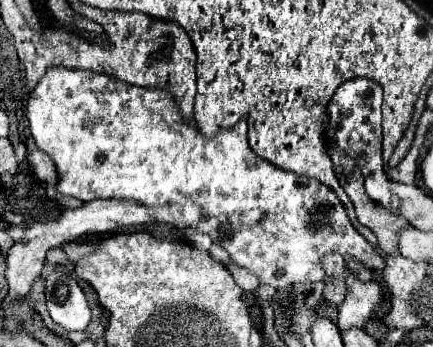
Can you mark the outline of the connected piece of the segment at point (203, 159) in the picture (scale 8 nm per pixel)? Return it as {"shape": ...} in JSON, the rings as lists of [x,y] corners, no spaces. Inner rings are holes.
{"shape":[[[51,66],[45,72],[45,76],[37,82],[35,90],[29,94],[29,100],[27,100],[27,120],[29,120],[29,130],[31,130],[31,136],[33,136],[35,144],[37,144],[37,148],[43,150],[45,154],[49,154],[49,158],[57,166],[57,172],[59,172],[57,190],[61,194],[75,196],[75,198],[79,198],[83,202],[91,202],[91,200],[97,200],[97,198],[103,198],[103,200],[107,200],[107,198],[135,200],[141,206],[149,208],[151,216],[157,222],[161,222],[161,224],[167,222],[167,224],[173,224],[175,228],[181,228],[181,230],[183,228],[195,228],[199,232],[209,234],[215,244],[223,246],[229,252],[231,260],[237,266],[251,270],[261,280],[261,284],[269,284],[273,288],[285,288],[285,286],[291,286],[291,284],[297,284],[297,282],[319,282],[323,278],[321,256],[325,256],[329,252],[339,252],[343,258],[355,258],[369,270],[383,270],[385,268],[385,260],[351,226],[349,216],[345,212],[345,206],[341,204],[341,200],[337,198],[337,194],[329,186],[323,186],[315,178],[305,178],[305,176],[297,176],[295,172],[281,170],[281,168],[273,166],[271,162],[263,160],[261,156],[257,156],[249,148],[249,142],[247,142],[247,120],[245,118],[241,118],[233,128],[221,130],[217,136],[207,140],[197,128],[189,126],[183,120],[183,114],[179,110],[179,102],[175,100],[175,96],[169,90],[131,86],[131,84],[125,84],[125,82],[109,76],[109,74],[99,74],[99,72],[91,72],[91,70],[71,70],[71,68],[65,68],[65,66]]]}

